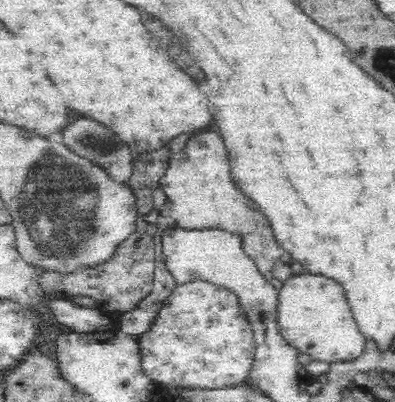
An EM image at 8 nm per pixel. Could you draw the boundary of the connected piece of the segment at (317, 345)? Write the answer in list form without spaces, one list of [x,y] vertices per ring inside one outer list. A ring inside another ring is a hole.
[[[304,272],[283,282],[278,291],[277,320],[280,335],[313,360],[329,363],[354,360],[362,354],[367,341],[350,316],[342,288],[334,280],[320,275]]]

